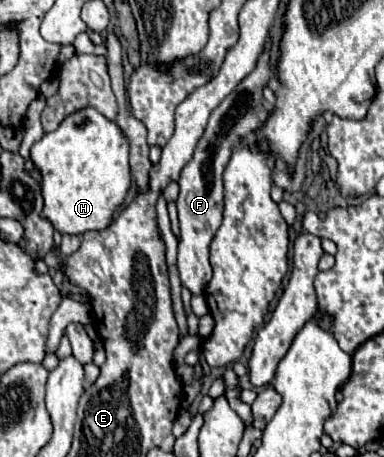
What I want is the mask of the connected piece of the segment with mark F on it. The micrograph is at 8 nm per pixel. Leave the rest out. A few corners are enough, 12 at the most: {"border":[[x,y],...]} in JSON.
{"border":[[267,49],[211,113],[179,177],[183,287],[203,295],[221,173],[259,125]]}

